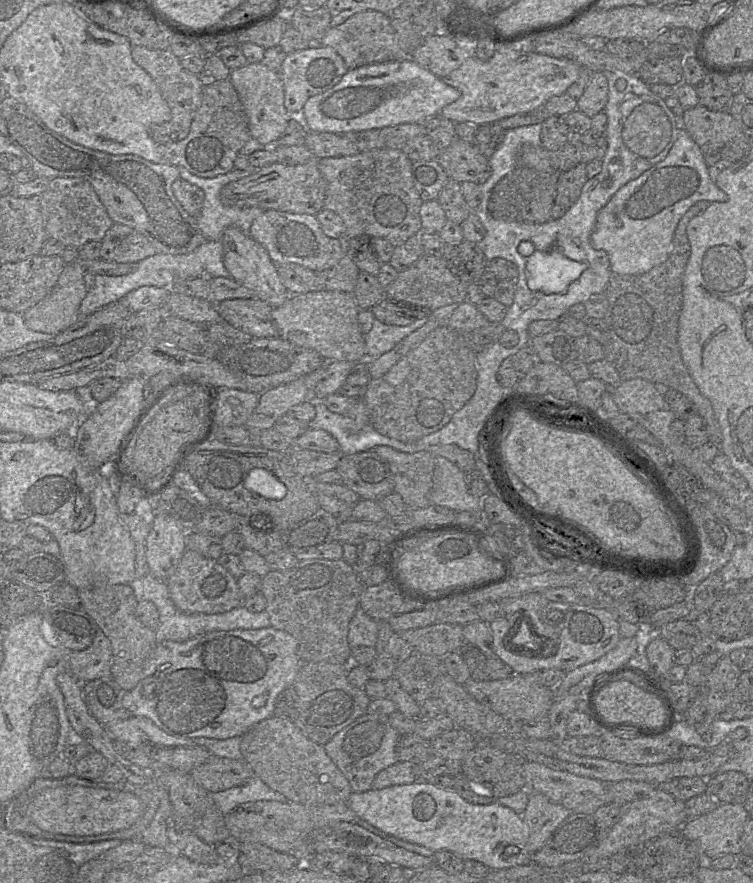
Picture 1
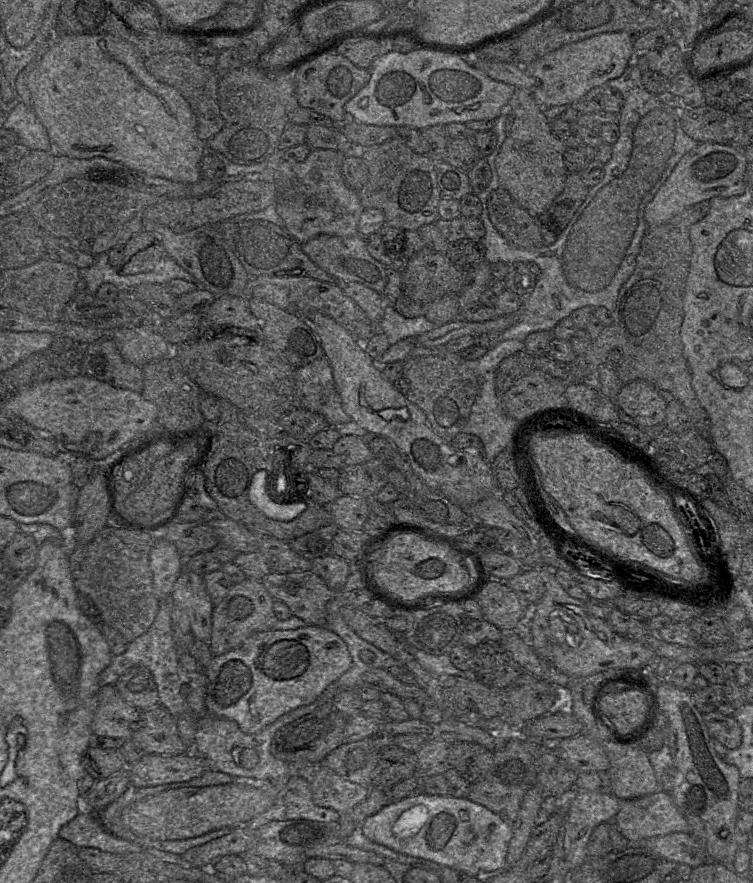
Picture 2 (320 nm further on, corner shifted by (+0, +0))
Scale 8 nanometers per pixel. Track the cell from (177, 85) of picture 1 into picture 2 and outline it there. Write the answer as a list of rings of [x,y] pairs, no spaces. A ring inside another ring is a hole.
[[[163,51],[145,56],[144,64],[157,80],[175,87],[189,103],[197,119],[196,131],[199,139],[207,141],[224,127],[218,105],[219,75],[213,67],[199,64],[192,55]]]

